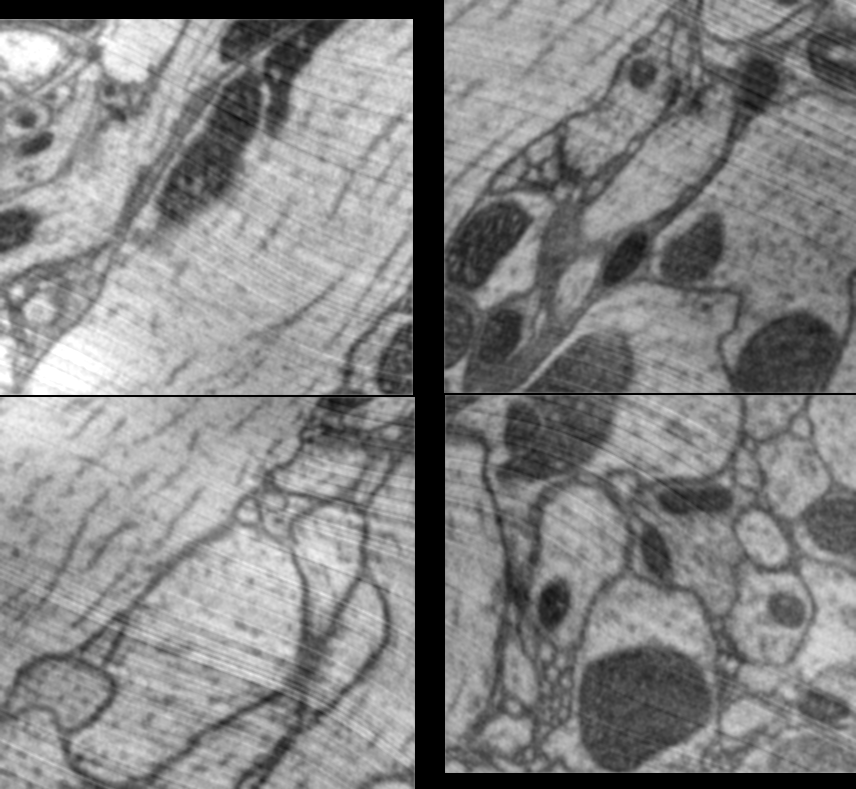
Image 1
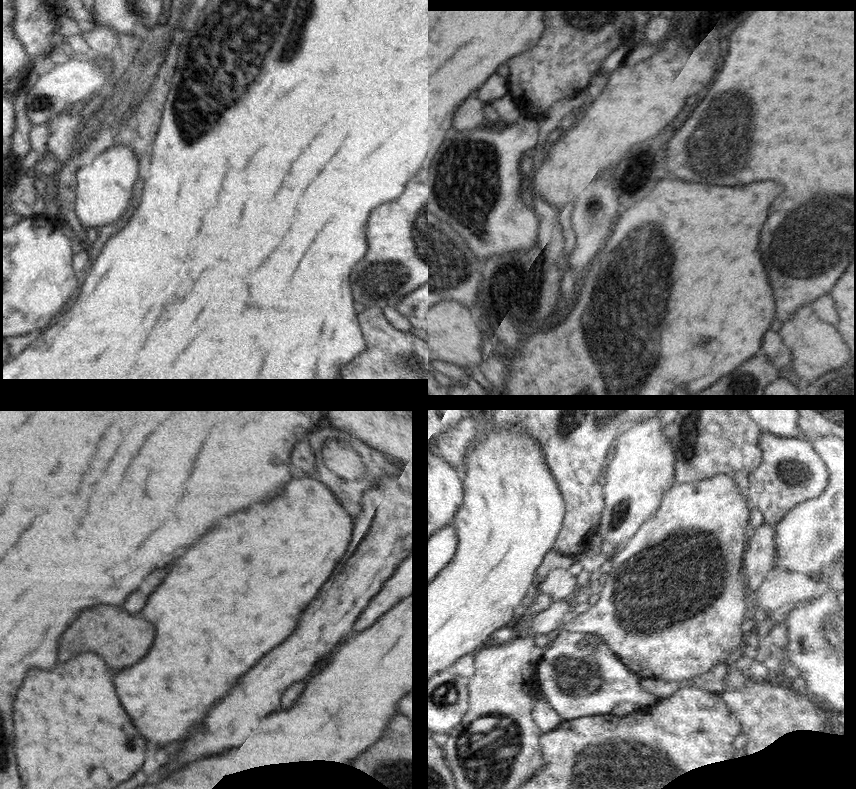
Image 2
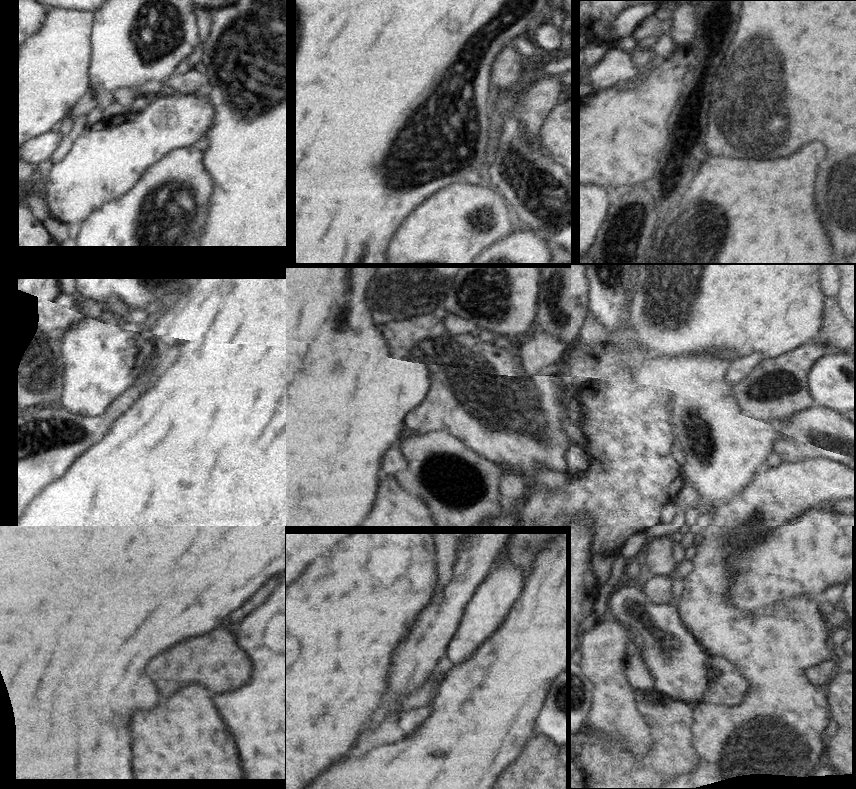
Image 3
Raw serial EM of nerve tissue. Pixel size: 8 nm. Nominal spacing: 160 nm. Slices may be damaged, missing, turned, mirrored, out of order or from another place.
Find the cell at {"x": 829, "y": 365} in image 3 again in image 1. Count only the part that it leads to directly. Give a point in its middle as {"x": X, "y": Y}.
{"x": 764, "y": 541}

